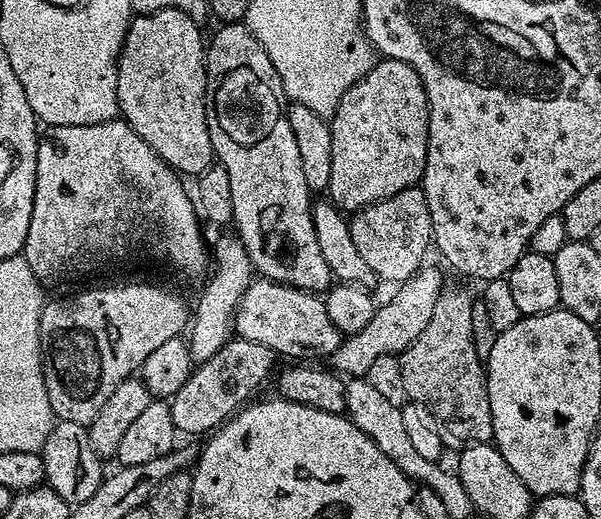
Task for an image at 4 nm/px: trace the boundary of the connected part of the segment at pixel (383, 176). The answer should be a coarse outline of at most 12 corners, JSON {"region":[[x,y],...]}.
{"region":[[375,60],[329,122],[328,197],[357,211],[421,182],[430,100]]}

